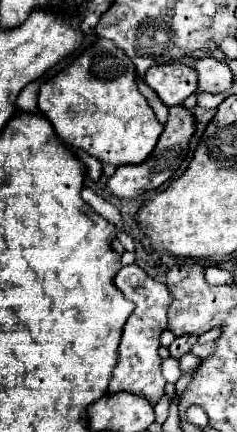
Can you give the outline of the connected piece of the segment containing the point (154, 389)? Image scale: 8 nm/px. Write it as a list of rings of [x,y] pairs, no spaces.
[[[137,265],[123,267],[117,273],[115,283],[123,291],[125,299],[135,303],[135,309],[123,327],[119,343],[119,363],[113,369],[109,381],[109,393],[127,391],[145,397],[151,405],[157,405],[157,401],[163,397],[163,387],[167,383],[165,377],[161,375],[161,357],[157,355],[157,349],[159,349],[159,335],[167,329],[167,309],[171,305],[171,295],[163,283],[151,279]]]

